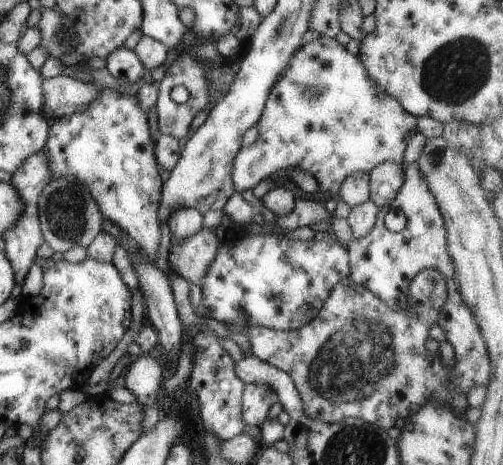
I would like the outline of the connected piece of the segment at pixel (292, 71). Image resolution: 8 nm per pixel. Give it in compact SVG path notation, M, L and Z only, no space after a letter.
M317 38L301 45L289 59L289 65L277 75L277 81L269 89L265 99L261 117L256 125L258 135L250 145L239 146L234 155L231 179L234 191L248 193L261 179L279 169L301 169L312 174L317 182L316 195L296 194L293 209L285 217L279 216L277 225L285 227L285 231L296 227L330 222L329 214L323 203L327 197L336 197L341 182L347 175L355 171L368 173L378 163L390 161L400 163L403 151L410 137L417 133L415 116L407 114L399 102L388 95L377 93L377 85L367 75L360 59L341 46L335 38Z

